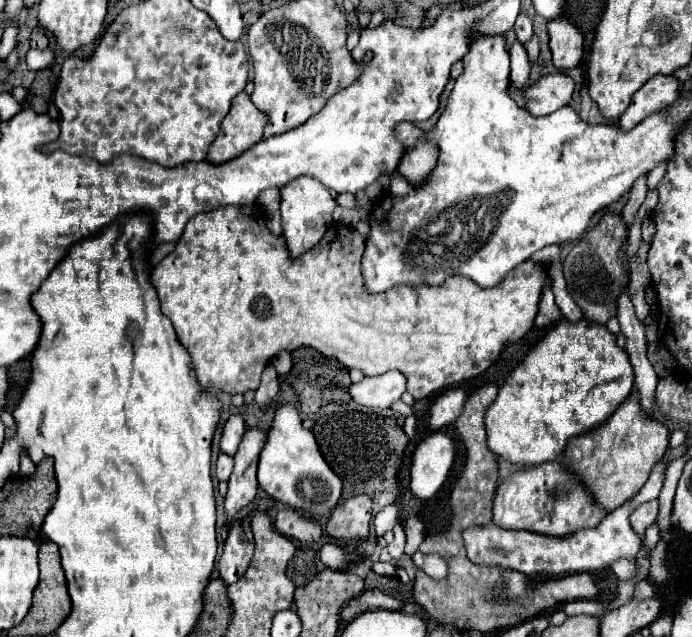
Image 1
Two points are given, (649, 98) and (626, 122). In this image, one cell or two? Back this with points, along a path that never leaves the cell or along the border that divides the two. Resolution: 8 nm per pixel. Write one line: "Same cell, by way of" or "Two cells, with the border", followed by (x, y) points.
Same cell, by way of (638, 108)

